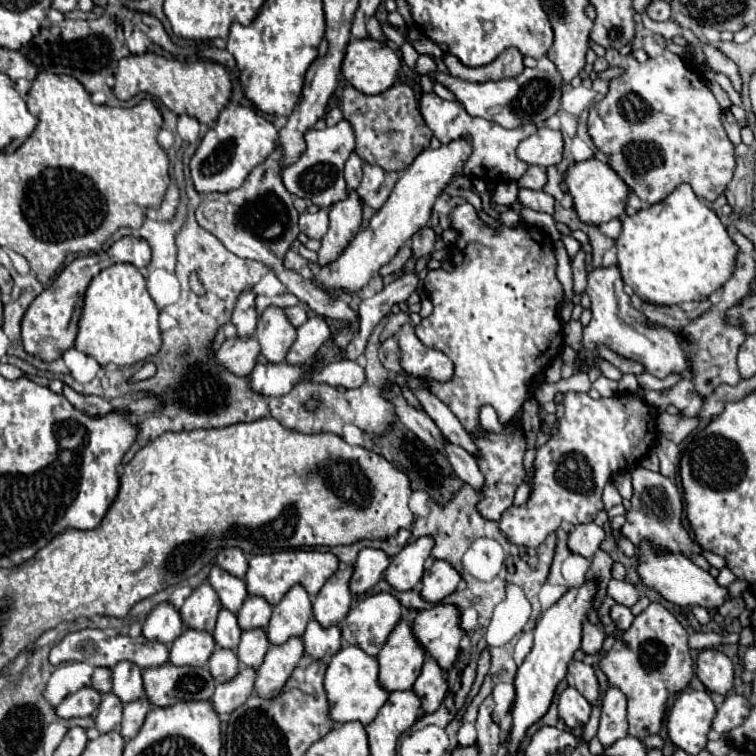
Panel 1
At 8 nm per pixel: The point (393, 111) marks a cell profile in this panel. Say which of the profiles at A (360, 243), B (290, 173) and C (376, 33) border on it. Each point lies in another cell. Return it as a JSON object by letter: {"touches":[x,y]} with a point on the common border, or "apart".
{"A":{"touches":[414,159]},"B":{"touches":[353,131]},"C":"apart"}

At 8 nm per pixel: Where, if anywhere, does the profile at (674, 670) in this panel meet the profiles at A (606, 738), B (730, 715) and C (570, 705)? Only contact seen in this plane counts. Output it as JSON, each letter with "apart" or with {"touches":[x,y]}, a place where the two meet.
{"A":{"touches":[626,705]},"B":"apart","C":"apart"}

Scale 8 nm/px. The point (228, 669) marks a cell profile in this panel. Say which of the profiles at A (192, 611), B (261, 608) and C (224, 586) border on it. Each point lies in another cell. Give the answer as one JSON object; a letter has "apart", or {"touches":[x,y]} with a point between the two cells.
{"A":"apart","B":"apart","C":"apart"}

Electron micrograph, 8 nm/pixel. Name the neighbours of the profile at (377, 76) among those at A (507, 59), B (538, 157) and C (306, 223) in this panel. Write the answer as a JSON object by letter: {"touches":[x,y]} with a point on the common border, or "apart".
{"A":"apart","B":"apart","C":"apart"}

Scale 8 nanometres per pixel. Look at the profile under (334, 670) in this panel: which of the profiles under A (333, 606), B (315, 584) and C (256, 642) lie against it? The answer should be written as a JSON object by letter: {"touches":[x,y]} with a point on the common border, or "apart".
{"A":"apart","B":"apart","C":"apart"}

